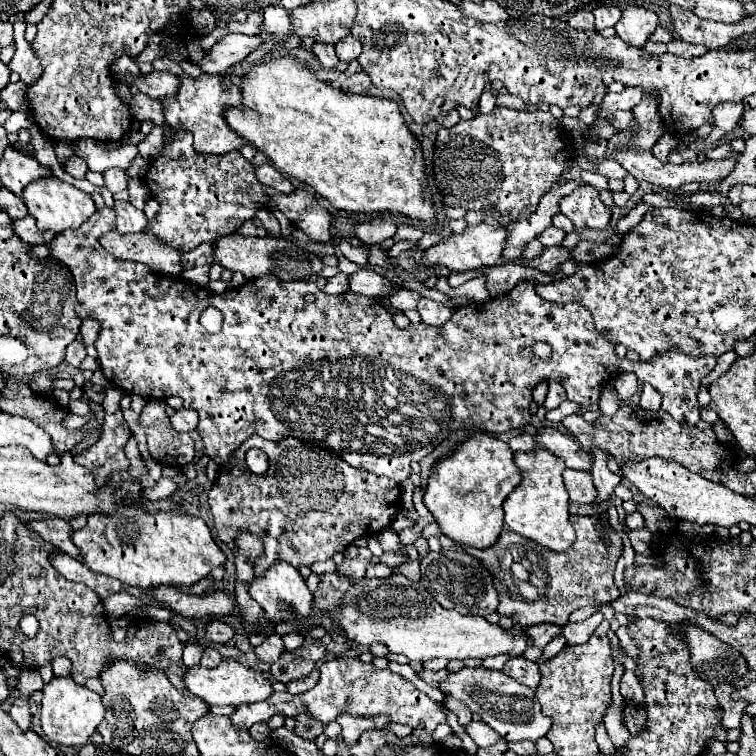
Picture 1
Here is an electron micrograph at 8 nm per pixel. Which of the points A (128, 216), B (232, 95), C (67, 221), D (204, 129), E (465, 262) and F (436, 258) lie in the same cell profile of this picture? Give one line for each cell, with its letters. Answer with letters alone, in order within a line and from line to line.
A
B D
C
E F

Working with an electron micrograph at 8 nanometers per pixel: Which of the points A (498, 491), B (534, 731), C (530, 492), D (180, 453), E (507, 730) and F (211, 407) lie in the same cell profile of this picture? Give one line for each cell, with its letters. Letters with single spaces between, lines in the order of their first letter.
A
B E
C
D
F

